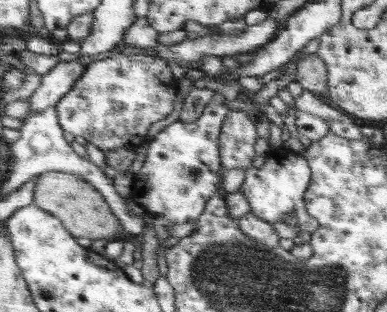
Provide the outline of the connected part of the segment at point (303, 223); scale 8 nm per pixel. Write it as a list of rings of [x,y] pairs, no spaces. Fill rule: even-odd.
[[[283,150],[283,153],[281,152],[275,157],[267,157],[262,166],[249,166],[238,192],[247,198],[247,203],[251,207],[250,212],[255,217],[271,224],[280,238],[293,240],[299,236],[299,232],[313,233],[317,228],[320,228],[320,224],[315,217],[307,212],[307,205],[304,200],[305,193],[308,192],[312,182],[312,169],[307,158],[303,154],[293,151],[288,154],[287,150]],[[289,214],[295,214],[297,229],[293,229],[285,223],[285,218]]]

